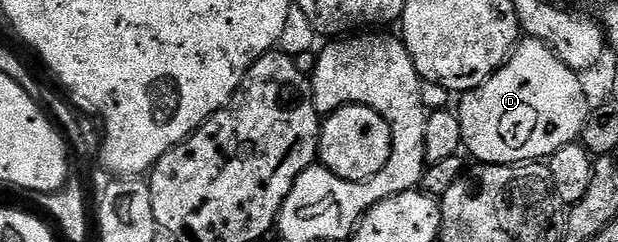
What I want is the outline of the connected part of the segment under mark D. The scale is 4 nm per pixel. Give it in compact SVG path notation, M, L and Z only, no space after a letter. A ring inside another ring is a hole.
M525 37L518 40L517 47L510 53L508 61L496 73L492 73L478 89L472 89L469 93L464 94L460 98L461 106L456 106L455 112L463 127L463 145L467 153L469 149L470 155L475 159L474 162L482 165L520 165L523 161L548 159L553 156L555 151L559 151L559 147L574 144L580 138L581 128L585 126L585 120L591 108L589 97L585 94L585 89L577 77L580 77L578 70L573 69L567 63L563 63L563 59L557 57L557 52L550 45L545 45L544 42L535 37Z

